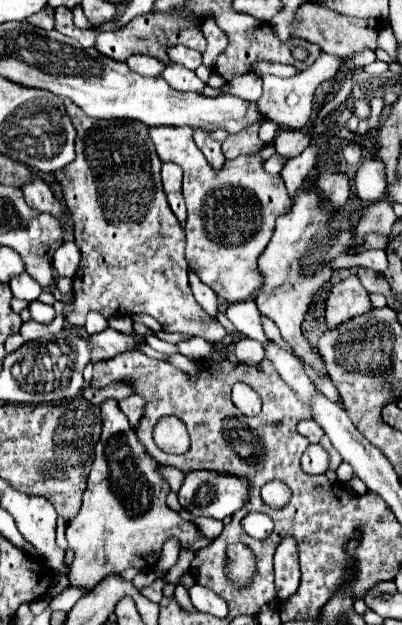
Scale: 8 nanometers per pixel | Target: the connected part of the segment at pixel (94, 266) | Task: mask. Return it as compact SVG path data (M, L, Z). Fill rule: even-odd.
M66 100L64 106L74 122L74 128L78 130L76 160L58 170L54 176L62 186L64 202L74 222L76 244L82 252L82 262L74 276L72 310L64 312L66 322L84 326L86 314L90 310L100 312L104 318L146 312L162 324L164 332L200 336L214 344L226 338L228 330L216 318L206 314L206 310L194 300L194 294L190 290L186 276L188 262L184 258L184 230L166 202L160 178L162 160L156 156L154 144L148 138L148 126L132 120L116 120L112 122L112 134L94 134L98 122L84 116L84 112L76 104L72 104L72 100Z

